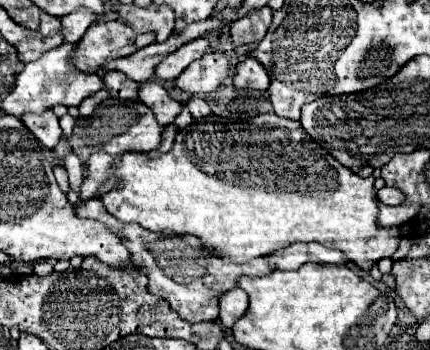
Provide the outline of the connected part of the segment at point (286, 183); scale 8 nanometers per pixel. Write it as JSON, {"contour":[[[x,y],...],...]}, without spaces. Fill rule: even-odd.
{"contour":[[[260,114],[246,122],[192,122],[178,132],[174,148],[156,158],[148,152],[124,152],[122,156],[94,152],[86,162],[86,178],[80,192],[70,188],[68,200],[76,206],[98,196],[108,212],[122,222],[136,222],[154,232],[192,234],[200,238],[208,250],[236,264],[268,256],[270,252],[282,250],[294,242],[318,242],[326,248],[346,252],[350,262],[362,270],[370,270],[380,258],[392,258],[400,238],[398,228],[380,228],[376,222],[378,206],[374,200],[374,176],[362,178],[344,168],[304,132],[300,122],[276,114]],[[112,178],[116,178],[116,186],[110,192],[100,194],[102,184]]]}

